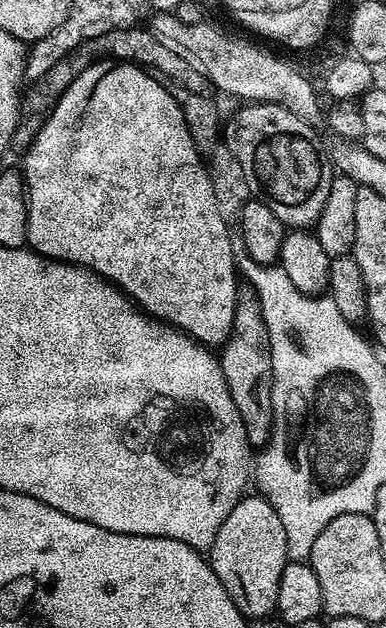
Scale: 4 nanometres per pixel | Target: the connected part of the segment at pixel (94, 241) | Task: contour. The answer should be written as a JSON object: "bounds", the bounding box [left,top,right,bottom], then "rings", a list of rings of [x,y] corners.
{"bounds":[24,60,239,348],"rings":[[[97,60],[89,65],[67,88],[67,92],[59,95],[55,108],[46,120],[43,128],[37,133],[31,148],[24,155],[29,165],[27,170],[27,246],[45,258],[53,258],[57,262],[69,262],[72,266],[83,266],[86,270],[108,278],[118,290],[132,298],[146,314],[178,330],[185,331],[189,337],[210,348],[217,348],[229,339],[233,331],[233,320],[237,311],[237,291],[239,289],[239,271],[233,256],[234,239],[229,238],[230,223],[219,212],[219,204],[215,200],[215,192],[211,184],[208,165],[203,161],[202,151],[193,143],[191,132],[187,128],[187,120],[181,111],[181,105],[171,96],[168,85],[158,80],[148,69],[124,60]]]}

